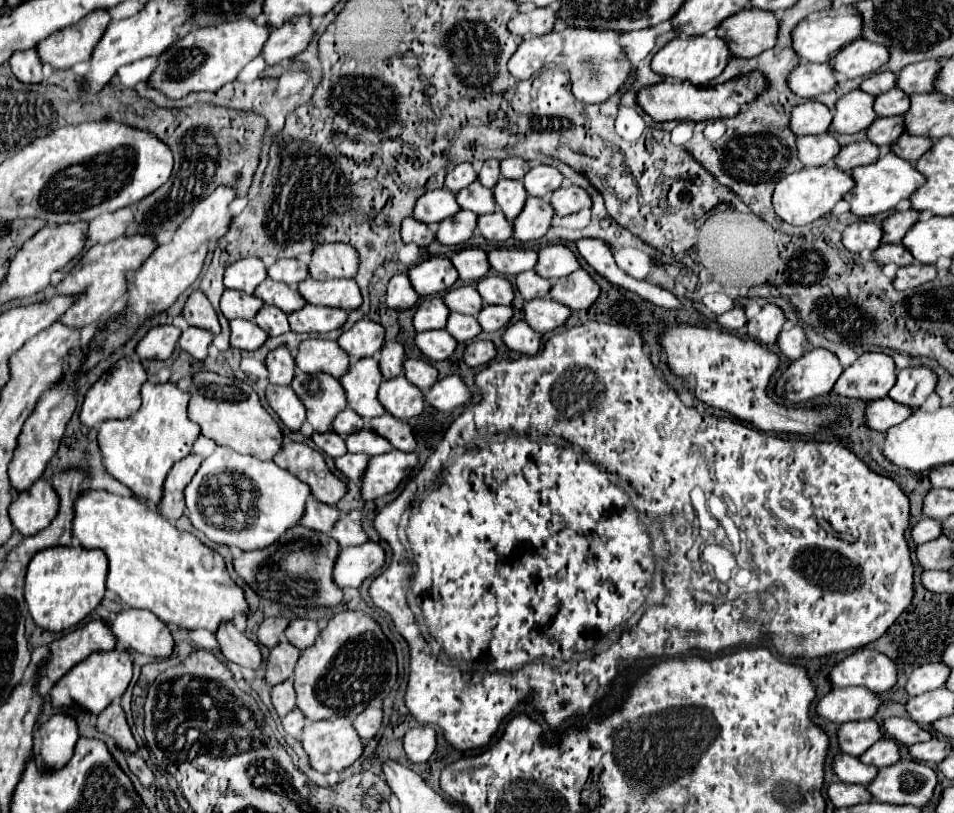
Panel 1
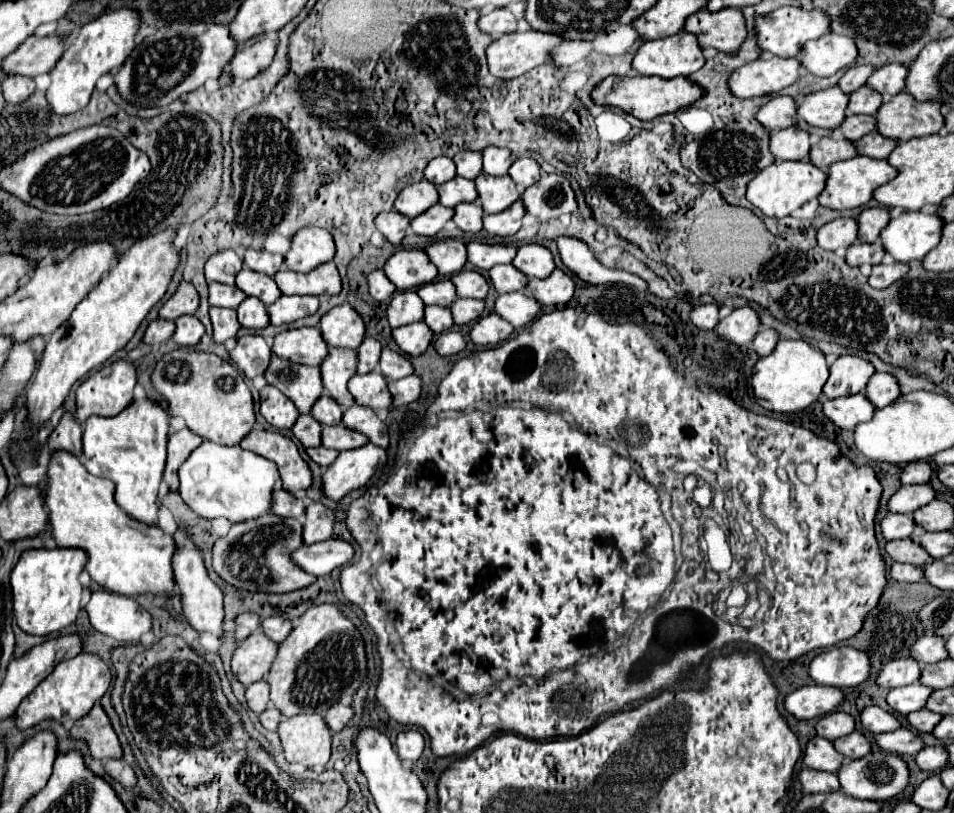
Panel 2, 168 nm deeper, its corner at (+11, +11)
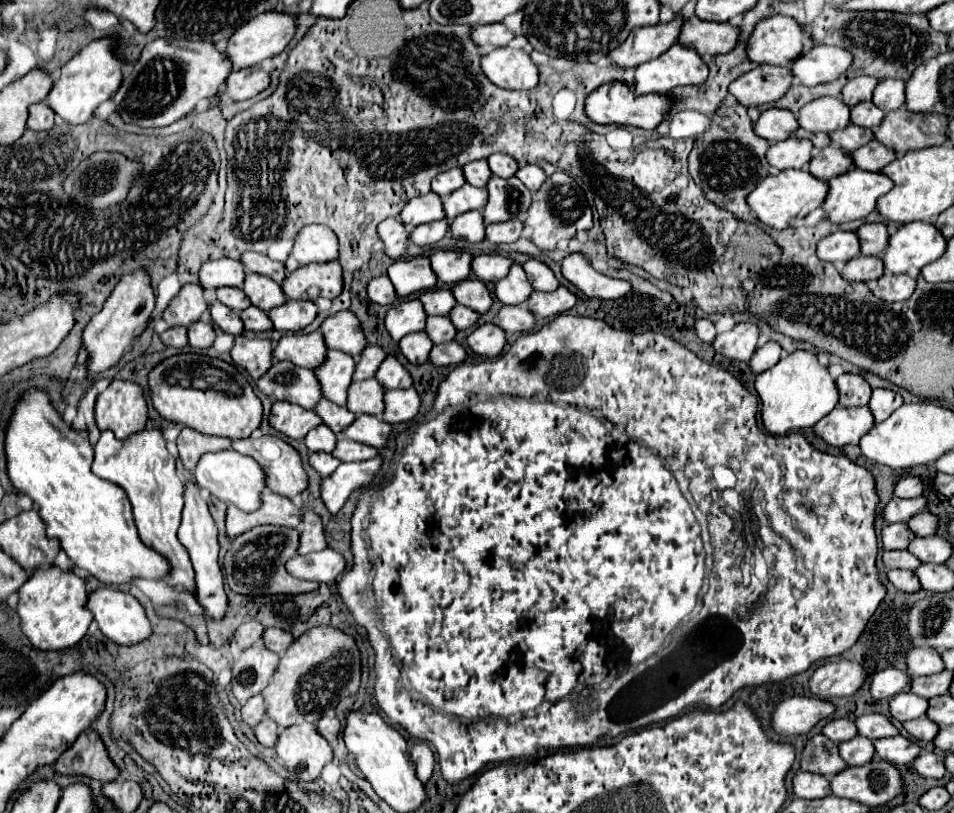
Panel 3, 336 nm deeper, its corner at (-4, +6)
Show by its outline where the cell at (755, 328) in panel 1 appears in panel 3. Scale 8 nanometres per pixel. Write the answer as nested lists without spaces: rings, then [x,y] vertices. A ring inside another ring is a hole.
[[[738,323],[732,331],[722,333],[714,339],[714,349],[730,359],[750,361],[756,351],[760,329],[754,323]]]

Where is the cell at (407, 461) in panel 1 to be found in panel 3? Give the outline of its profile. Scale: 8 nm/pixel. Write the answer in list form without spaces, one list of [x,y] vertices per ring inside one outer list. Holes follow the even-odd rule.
[[[382,455],[368,459],[368,461],[342,463],[330,477],[326,477],[322,481],[320,495],[322,495],[322,501],[326,503],[328,511],[332,515],[336,515],[354,491],[370,485],[372,479],[376,477],[376,473],[380,471],[382,463],[384,463]]]

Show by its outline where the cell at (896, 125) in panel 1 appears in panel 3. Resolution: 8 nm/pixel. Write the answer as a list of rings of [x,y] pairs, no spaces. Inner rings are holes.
[[[848,125],[842,131],[834,131],[830,133],[832,143],[840,145],[846,153],[852,153],[856,149],[860,149],[862,145],[870,143],[874,139],[874,133],[870,127],[858,127],[858,125]]]

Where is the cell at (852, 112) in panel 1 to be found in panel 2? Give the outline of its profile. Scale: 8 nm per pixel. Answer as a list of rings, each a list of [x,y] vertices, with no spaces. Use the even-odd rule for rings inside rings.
[[[831,86],[805,96],[803,102],[797,106],[797,116],[811,126],[833,130],[845,118],[847,100],[849,96],[843,94],[839,86]]]

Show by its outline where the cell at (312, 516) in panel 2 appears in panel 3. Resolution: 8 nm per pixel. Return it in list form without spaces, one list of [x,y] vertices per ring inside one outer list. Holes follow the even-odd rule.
[[[314,511],[304,513],[298,531],[300,531],[300,549],[298,549],[300,555],[308,555],[312,551],[324,551],[328,547],[324,525]]]

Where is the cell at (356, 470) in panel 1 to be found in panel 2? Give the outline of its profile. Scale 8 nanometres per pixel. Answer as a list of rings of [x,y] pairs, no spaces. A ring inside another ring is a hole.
[[[317,446],[317,448],[307,448],[305,450],[307,456],[317,462],[321,468],[327,468],[333,464],[333,458],[337,458],[337,450],[329,450],[329,448],[323,448],[323,446]]]

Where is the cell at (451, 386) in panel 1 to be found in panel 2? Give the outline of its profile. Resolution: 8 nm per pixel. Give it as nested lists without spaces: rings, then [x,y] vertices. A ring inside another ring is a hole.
[[[411,374],[403,380],[397,380],[397,382],[389,382],[389,392],[391,392],[391,406],[405,406],[405,404],[411,404],[419,398],[421,394],[421,380]]]

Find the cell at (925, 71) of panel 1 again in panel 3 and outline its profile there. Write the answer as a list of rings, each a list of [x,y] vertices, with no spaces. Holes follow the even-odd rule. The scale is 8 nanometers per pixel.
[[[884,79],[876,85],[874,89],[874,99],[876,107],[882,107],[884,111],[900,109],[906,103],[904,95],[904,81],[900,79]]]

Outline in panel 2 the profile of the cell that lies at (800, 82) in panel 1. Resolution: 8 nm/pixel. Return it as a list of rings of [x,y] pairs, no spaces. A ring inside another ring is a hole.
[[[767,56],[753,60],[741,68],[737,68],[727,84],[729,92],[737,98],[755,98],[775,94],[787,88],[801,74],[801,64],[797,58],[779,58]]]

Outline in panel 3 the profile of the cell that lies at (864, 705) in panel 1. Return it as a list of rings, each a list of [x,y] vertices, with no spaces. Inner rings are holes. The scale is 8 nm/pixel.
[[[788,697],[778,703],[772,715],[772,727],[780,735],[808,733],[820,719],[828,719],[836,705],[816,697]]]

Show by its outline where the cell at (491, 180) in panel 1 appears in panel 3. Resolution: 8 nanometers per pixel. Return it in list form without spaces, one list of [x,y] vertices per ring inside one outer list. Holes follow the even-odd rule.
[[[478,159],[478,161],[470,161],[464,165],[464,177],[470,185],[474,187],[486,187],[488,179],[492,177],[492,171],[488,167],[486,159]]]

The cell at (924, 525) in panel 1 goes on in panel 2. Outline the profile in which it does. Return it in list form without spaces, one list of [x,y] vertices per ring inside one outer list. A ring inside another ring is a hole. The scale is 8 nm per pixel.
[[[887,514],[879,526],[881,526],[881,534],[885,540],[909,538],[915,528],[911,514]]]

